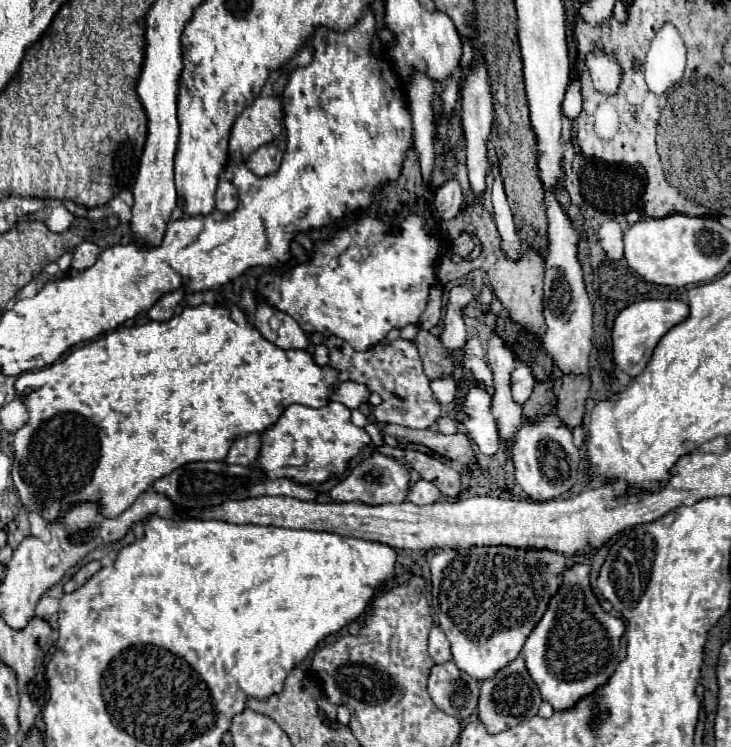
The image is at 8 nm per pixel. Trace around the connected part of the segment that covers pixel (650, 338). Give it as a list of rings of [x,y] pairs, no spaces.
[[[644,299],[644,301],[636,301],[630,307],[622,309],[614,321],[614,329],[612,329],[612,349],[614,349],[614,363],[620,371],[628,373],[632,379],[638,377],[648,359],[652,357],[654,347],[658,345],[658,341],[678,323],[682,323],[688,317],[690,309],[684,301],[678,299]]]

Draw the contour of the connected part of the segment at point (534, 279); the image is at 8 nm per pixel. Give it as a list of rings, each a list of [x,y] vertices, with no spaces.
[[[476,201],[472,207],[464,209],[458,217],[444,221],[442,223],[442,235],[444,237],[458,237],[462,231],[478,235],[482,239],[482,255],[474,261],[474,267],[484,269],[490,275],[490,285],[504,305],[504,309],[510,313],[508,319],[526,327],[534,335],[544,335],[546,333],[546,323],[542,315],[542,279],[544,279],[544,259],[534,251],[534,249],[524,249],[524,257],[520,261],[510,261],[504,251],[500,249],[500,235],[496,231],[494,219],[490,217],[488,211],[484,211],[482,201]]]

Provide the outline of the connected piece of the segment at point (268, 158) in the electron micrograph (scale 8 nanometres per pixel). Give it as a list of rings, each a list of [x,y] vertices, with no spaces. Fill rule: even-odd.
[[[272,143],[258,147],[258,151],[254,151],[254,155],[250,155],[250,159],[246,161],[248,169],[258,177],[272,175],[274,171],[278,171],[280,163],[282,163],[282,151]]]

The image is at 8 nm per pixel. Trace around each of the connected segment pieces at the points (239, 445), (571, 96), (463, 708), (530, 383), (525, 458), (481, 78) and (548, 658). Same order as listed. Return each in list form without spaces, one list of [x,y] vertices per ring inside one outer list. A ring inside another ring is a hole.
[[[252,433],[242,439],[236,439],[224,459],[224,463],[236,463],[236,465],[254,465],[260,451],[260,435]]]
[[[570,79],[570,87],[566,89],[566,99],[562,101],[562,111],[568,119],[576,119],[582,111],[582,93],[580,79]]]
[[[454,661],[434,665],[430,671],[428,693],[434,705],[460,721],[474,713],[478,705],[478,691],[480,683],[466,675],[466,671],[458,669]]]
[[[518,363],[514,369],[514,375],[510,375],[510,387],[512,387],[514,401],[518,405],[522,405],[532,395],[534,385],[536,385],[536,379],[534,379],[530,367],[524,363]]]
[[[554,415],[538,417],[538,423],[524,423],[516,433],[512,447],[512,461],[516,467],[516,481],[532,501],[548,501],[570,491],[578,481],[580,451],[572,443],[572,433]]]
[[[478,61],[470,75],[466,75],[462,83],[462,127],[464,127],[464,139],[466,139],[466,167],[468,167],[468,179],[474,197],[482,197],[486,193],[486,171],[488,171],[488,137],[492,131],[494,121],[494,107],[492,107],[492,95],[488,85],[488,73],[486,65]]]
[[[584,555],[582,563],[574,563],[562,575],[562,587],[550,599],[546,615],[530,631],[522,657],[530,671],[530,677],[540,689],[544,701],[548,701],[554,711],[568,711],[578,699],[590,695],[610,679],[616,671],[620,659],[620,639],[624,635],[624,621],[606,613],[590,587],[592,555]]]

